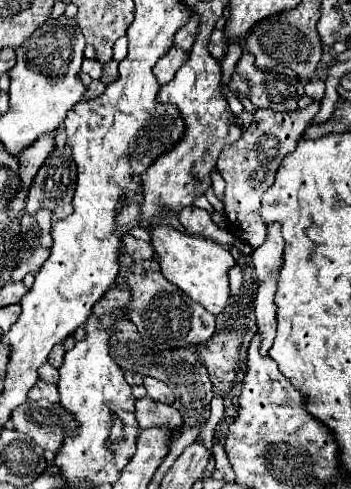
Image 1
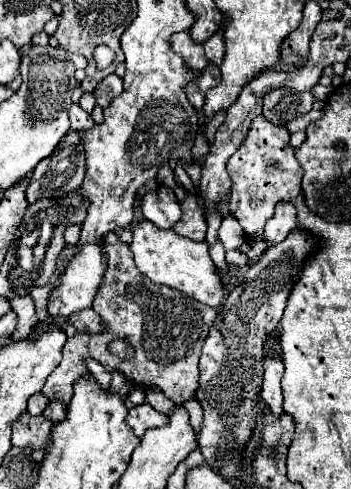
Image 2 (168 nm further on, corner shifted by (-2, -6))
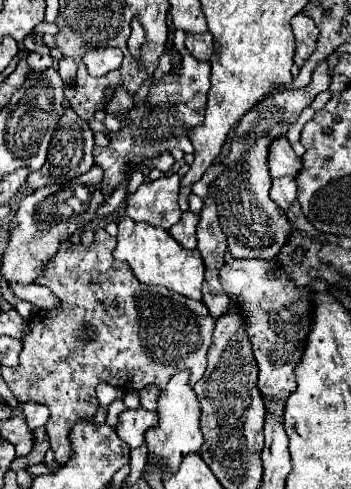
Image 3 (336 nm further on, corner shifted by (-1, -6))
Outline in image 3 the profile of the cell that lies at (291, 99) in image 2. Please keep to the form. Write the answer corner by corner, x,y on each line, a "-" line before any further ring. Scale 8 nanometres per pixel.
323,62
315,68
309,86
301,90
283,90
273,96
267,96
265,100
255,104
255,108
251,108
251,112
247,112
243,120
239,120
237,134
231,140
231,150
223,160
223,164
229,170
217,176
219,222
227,236
227,244
229,244
227,248
233,258
273,260
273,256
277,256
281,246
287,242
291,226
275,206
275,202
269,198
271,176
265,164
267,150
269,144
275,140
275,136
285,136
285,132
297,120
297,116
313,102
313,98
319,92
327,90
329,84
331,84
331,74
327,70
327,62

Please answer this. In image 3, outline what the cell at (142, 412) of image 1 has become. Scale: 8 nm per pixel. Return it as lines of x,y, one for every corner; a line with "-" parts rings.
135,408
135,410
123,410
119,414
119,422
117,422
117,436
129,446
129,448
137,448
141,446
143,434
147,428
155,426
159,422
157,412
149,412
145,408

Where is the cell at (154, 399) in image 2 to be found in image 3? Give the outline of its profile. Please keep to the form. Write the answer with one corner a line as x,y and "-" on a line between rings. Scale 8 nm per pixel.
147,386
139,392
141,396
141,406
147,410
157,410
157,398
159,398
159,388
155,386

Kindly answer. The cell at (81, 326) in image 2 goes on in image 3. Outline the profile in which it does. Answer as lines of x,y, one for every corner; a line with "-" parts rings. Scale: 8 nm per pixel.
15,284
13,286
13,294
23,298
23,300
33,302
43,312
59,308
57,296
53,292
49,292
49,288
43,286
43,284

